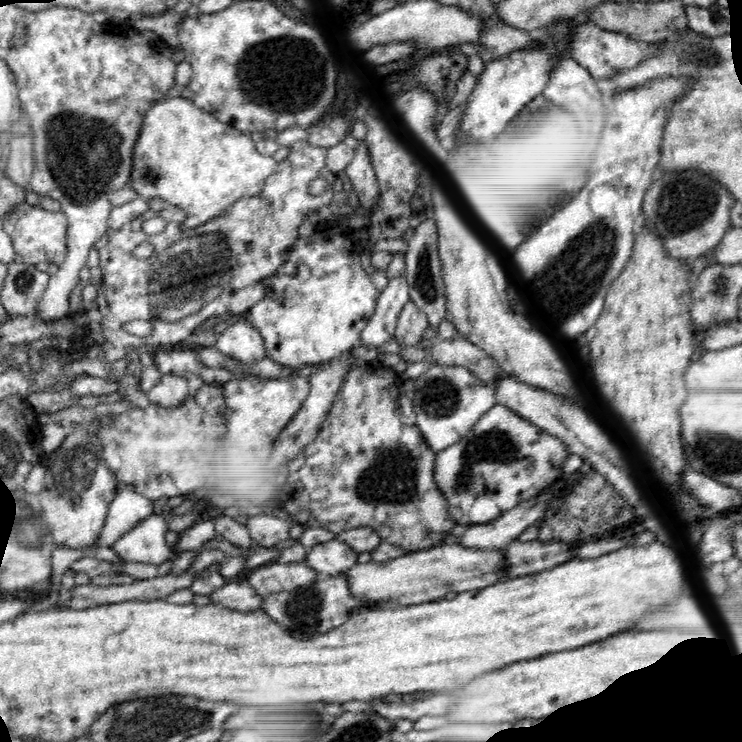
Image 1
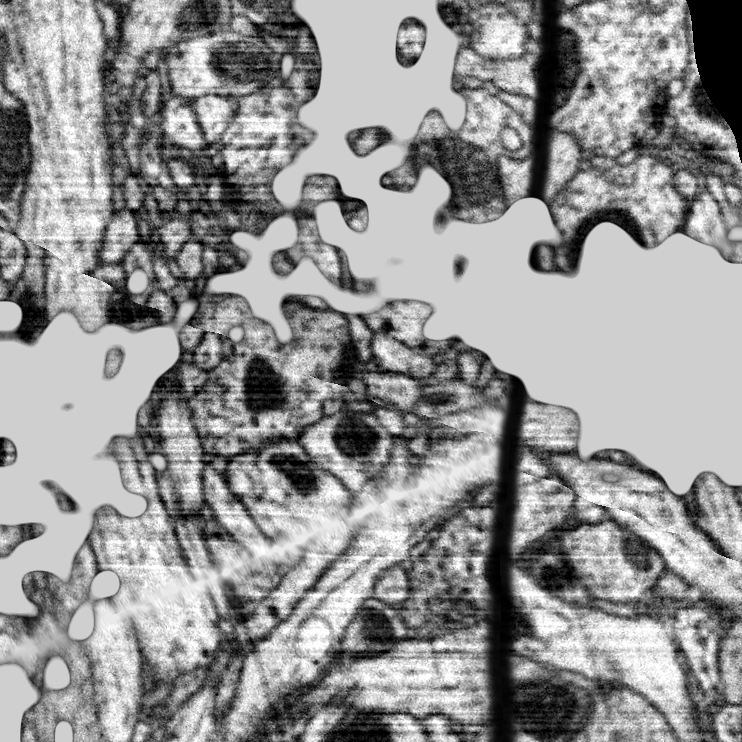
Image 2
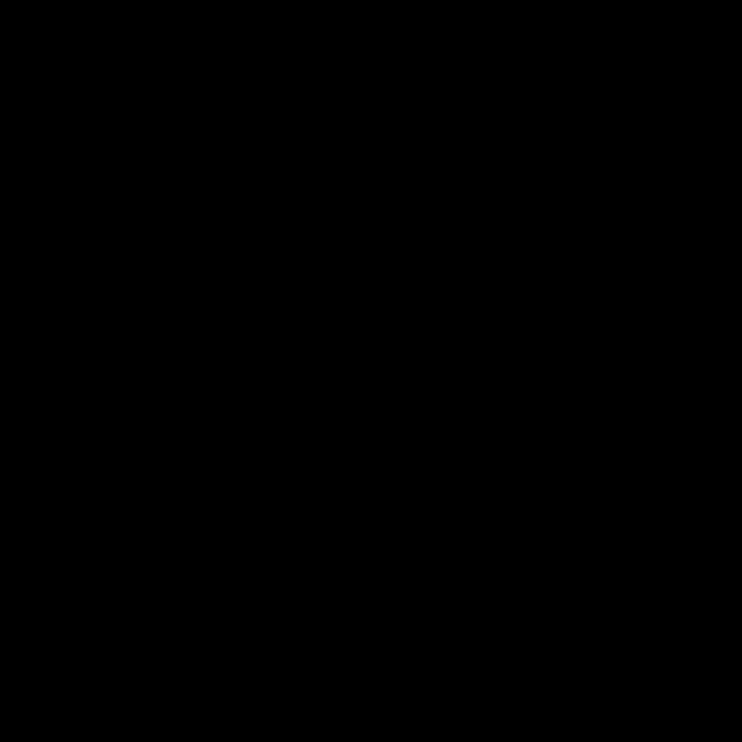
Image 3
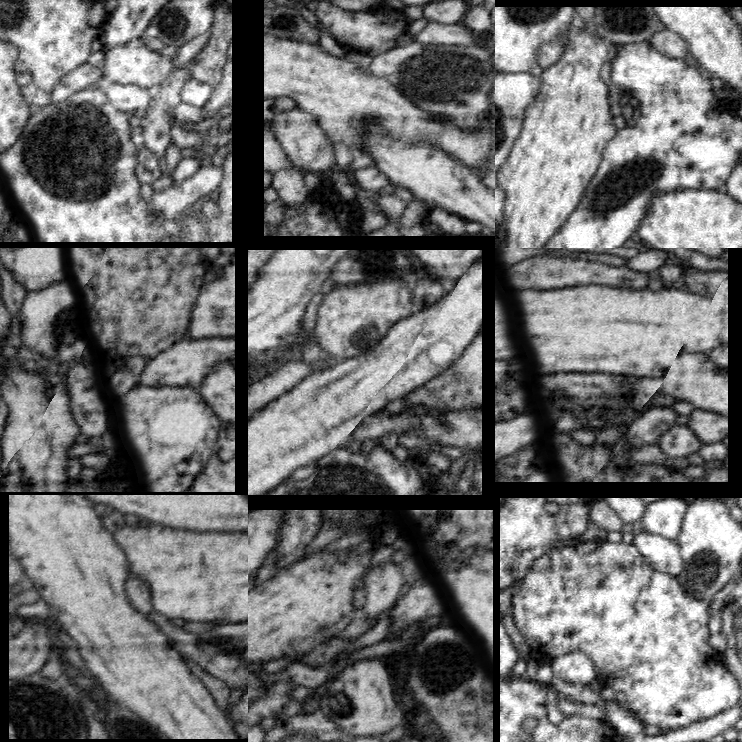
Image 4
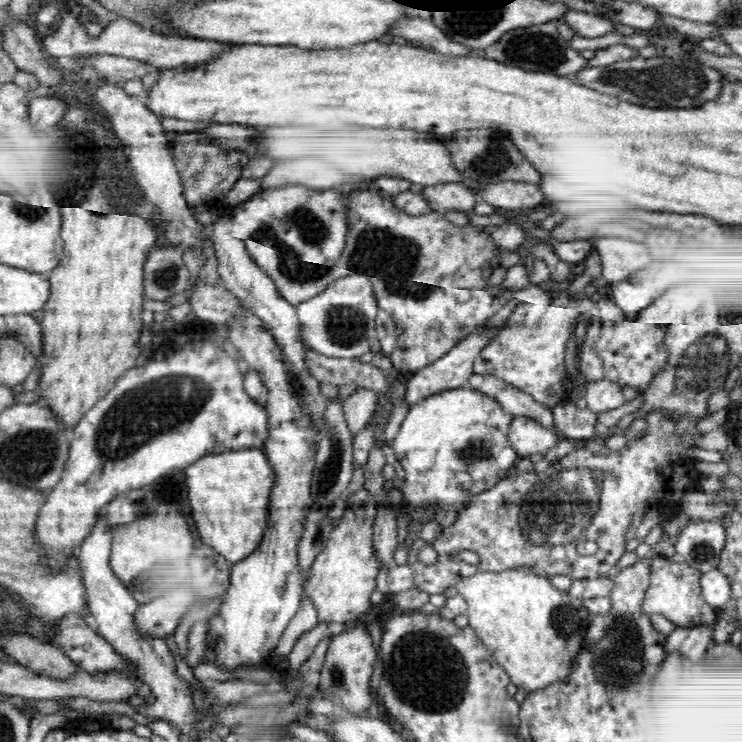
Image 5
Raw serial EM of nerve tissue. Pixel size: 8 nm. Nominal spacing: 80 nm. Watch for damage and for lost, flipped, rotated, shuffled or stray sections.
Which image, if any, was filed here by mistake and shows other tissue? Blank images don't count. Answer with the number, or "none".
none

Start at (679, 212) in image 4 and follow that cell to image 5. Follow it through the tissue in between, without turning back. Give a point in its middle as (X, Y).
(229, 492)

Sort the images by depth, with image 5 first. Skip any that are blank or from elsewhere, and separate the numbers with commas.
5, 1, 2, 4

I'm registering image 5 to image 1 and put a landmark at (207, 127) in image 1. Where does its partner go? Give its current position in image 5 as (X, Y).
(504, 646)

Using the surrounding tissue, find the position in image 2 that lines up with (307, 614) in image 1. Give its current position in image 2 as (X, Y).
(136, 310)

